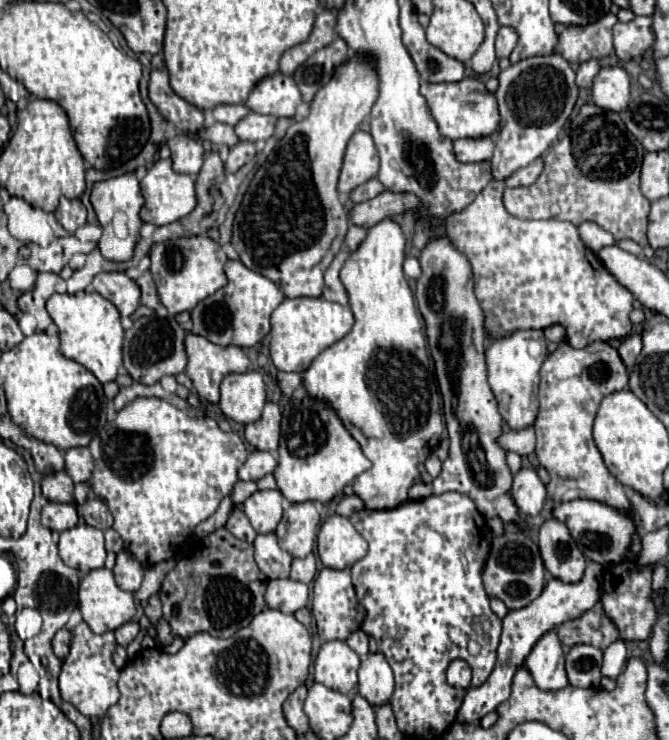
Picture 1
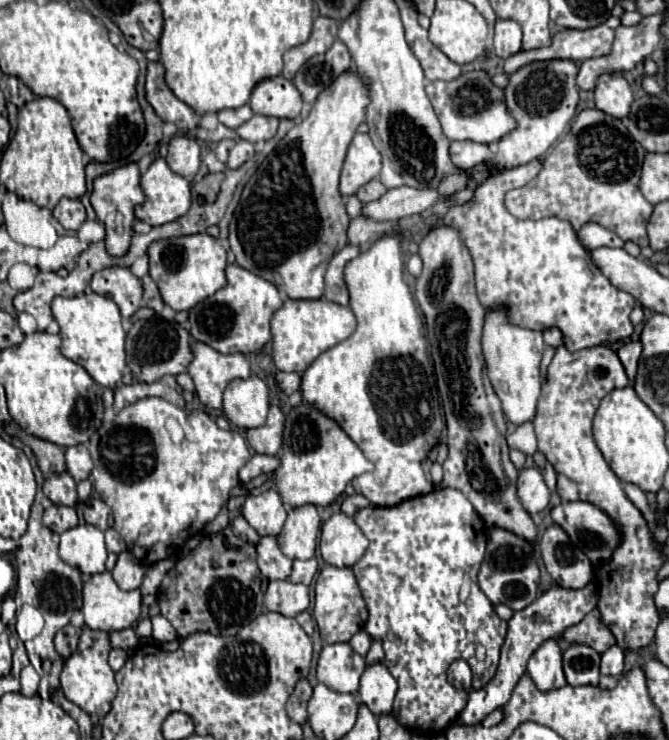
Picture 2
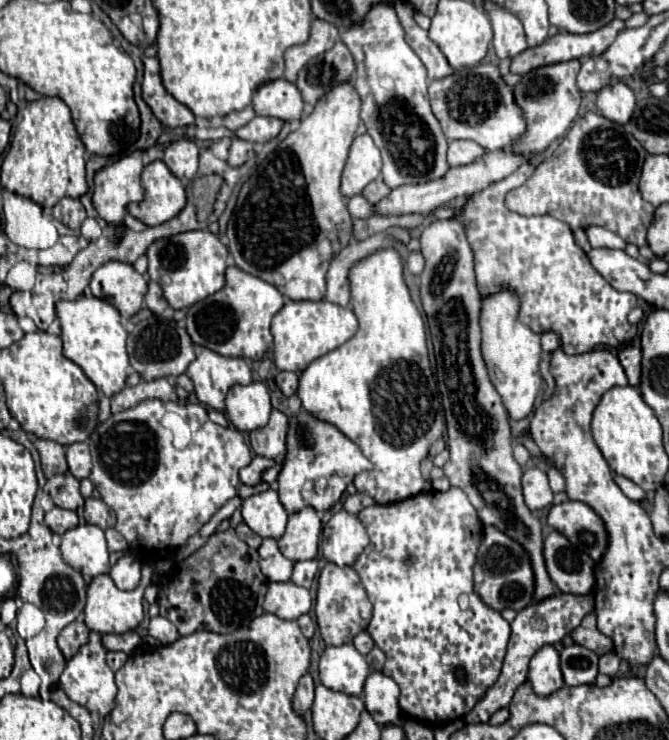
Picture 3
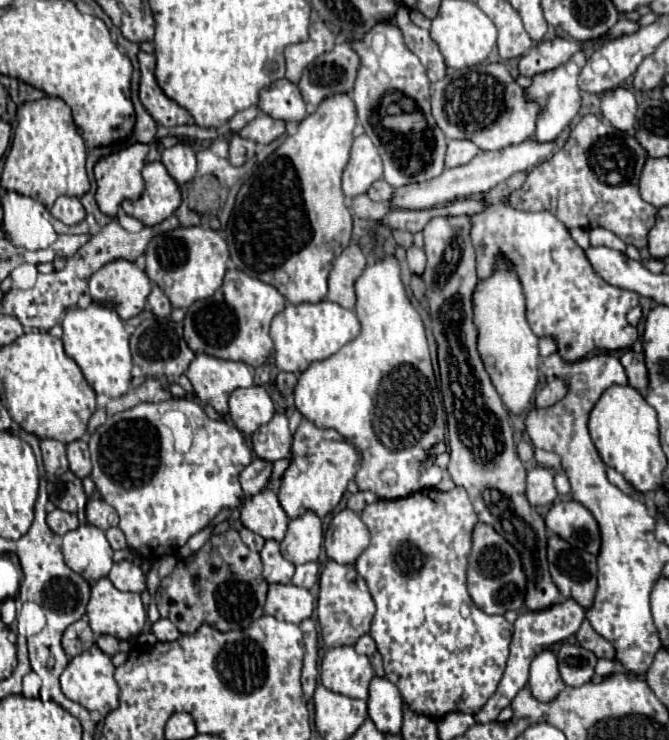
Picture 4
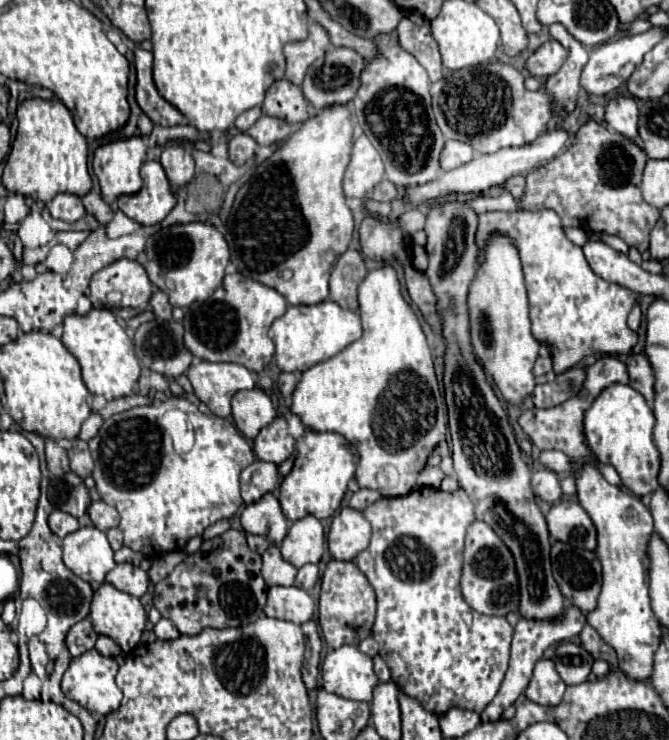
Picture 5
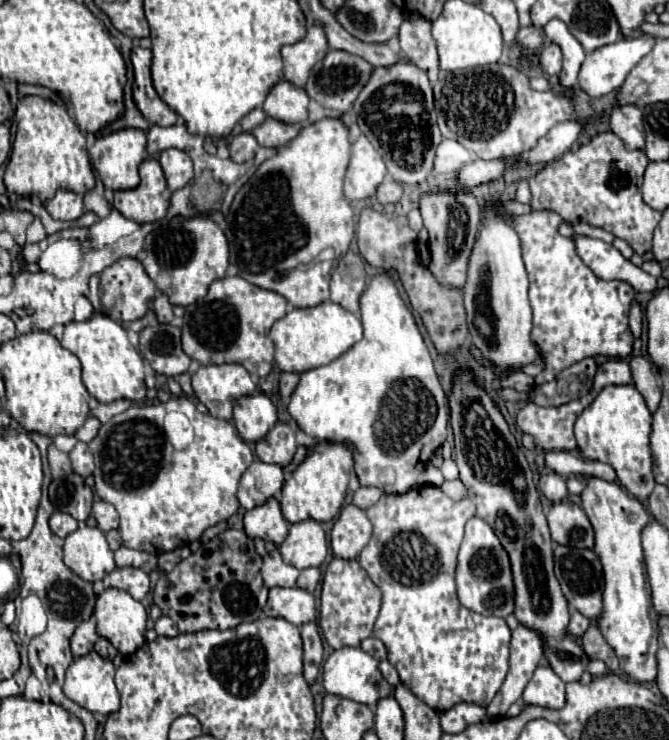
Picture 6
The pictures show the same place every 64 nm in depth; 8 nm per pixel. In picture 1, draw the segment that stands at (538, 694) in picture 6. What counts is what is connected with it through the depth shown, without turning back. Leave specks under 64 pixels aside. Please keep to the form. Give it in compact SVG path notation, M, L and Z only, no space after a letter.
M554 630L546 632L546 636L542 636L538 644L534 644L524 660L524 666L528 666L534 682L542 690L560 690L568 686L562 644Z

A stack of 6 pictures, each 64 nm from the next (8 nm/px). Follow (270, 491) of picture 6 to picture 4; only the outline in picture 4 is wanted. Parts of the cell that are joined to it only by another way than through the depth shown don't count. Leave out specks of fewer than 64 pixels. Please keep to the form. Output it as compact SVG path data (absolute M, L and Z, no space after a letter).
M254 458L242 472L240 472L240 484L244 490L244 496L250 498L254 494L258 494L260 490L264 490L264 486L268 484L272 472L272 462L262 460L262 458Z

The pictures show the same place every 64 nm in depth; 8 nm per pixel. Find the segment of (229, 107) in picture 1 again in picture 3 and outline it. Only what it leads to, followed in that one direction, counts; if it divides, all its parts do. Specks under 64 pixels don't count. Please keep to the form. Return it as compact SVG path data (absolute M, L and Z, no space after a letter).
M246 106L244 110L238 110L238 112L230 112L222 118L222 124L228 128L228 130L238 130L240 126L248 124L252 118L254 118L254 108L252 106Z

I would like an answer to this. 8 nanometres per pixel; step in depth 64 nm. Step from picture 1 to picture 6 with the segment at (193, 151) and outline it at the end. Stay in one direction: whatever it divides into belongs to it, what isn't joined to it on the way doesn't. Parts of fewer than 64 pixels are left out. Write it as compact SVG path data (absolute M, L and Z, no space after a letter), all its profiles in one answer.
M178 148L164 150L160 154L160 166L164 170L164 176L166 176L166 182L168 182L170 190L184 188L194 176L190 156L186 152L178 150Z

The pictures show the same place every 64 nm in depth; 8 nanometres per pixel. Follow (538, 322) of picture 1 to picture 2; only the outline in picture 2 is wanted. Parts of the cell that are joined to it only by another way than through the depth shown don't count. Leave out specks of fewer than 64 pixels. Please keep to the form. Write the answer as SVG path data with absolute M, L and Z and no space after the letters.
M532 160L508 172L496 172L476 190L470 202L450 208L444 216L444 224L458 228L462 242L470 250L470 256L474 260L474 270L476 270L476 292L478 292L480 304L486 310L506 306L508 320L514 326L522 326L530 330L546 330L550 326L560 328L564 334L564 346L572 352L630 338L632 322L628 314L632 312L636 304L634 296L624 290L614 288L610 280L596 268L596 264L590 258L590 252L584 250L584 246L580 244L572 224L558 218L518 220L504 208L504 194L508 192L508 188L518 188L526 184L526 180L532 180L540 172L540 168L542 168L542 162Z

